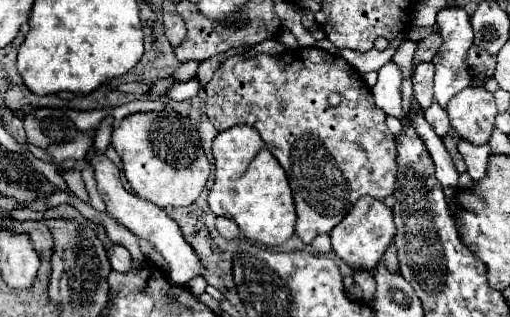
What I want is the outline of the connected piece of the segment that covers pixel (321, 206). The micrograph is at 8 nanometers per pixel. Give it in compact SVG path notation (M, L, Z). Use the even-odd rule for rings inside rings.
M296 47L282 55L258 55L252 59L230 55L204 91L206 113L218 131L226 131L234 125L252 125L260 131L270 153L286 171L298 215L296 235L304 243L310 243L322 233L330 233L360 197L370 195L374 199L384 199L394 193L396 147L394 135L386 127L386 113L376 107L370 89L344 59L318 47ZM332 91L342 97L336 107L330 107L328 103Z

